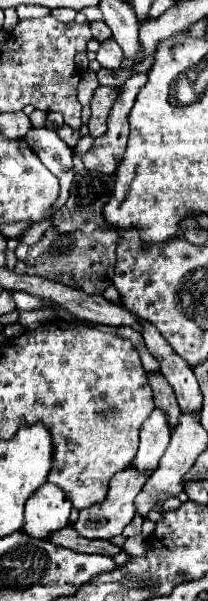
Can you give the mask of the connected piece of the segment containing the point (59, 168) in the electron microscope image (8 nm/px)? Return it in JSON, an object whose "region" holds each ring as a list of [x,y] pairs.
{"region":[[[45,127],[29,129],[27,141],[29,141],[31,149],[35,149],[35,153],[43,161],[43,165],[59,177],[60,195],[59,201],[56,201],[53,206],[53,213],[55,213],[67,201],[69,185],[73,179],[73,151],[55,131],[45,129]]]}

